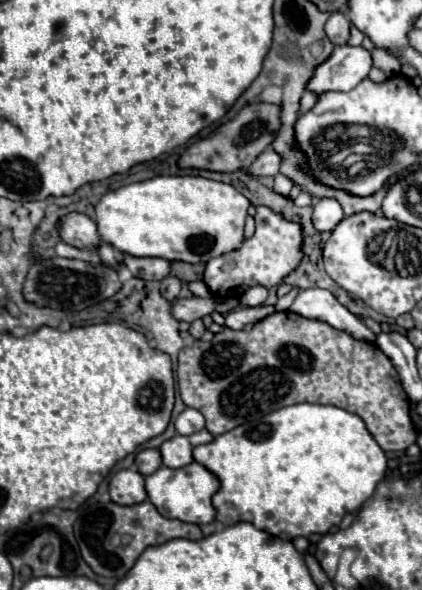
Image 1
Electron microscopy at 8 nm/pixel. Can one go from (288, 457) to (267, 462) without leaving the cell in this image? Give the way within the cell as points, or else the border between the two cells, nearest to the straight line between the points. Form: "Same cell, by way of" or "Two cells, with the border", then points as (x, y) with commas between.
Same cell, by way of (283, 449)

